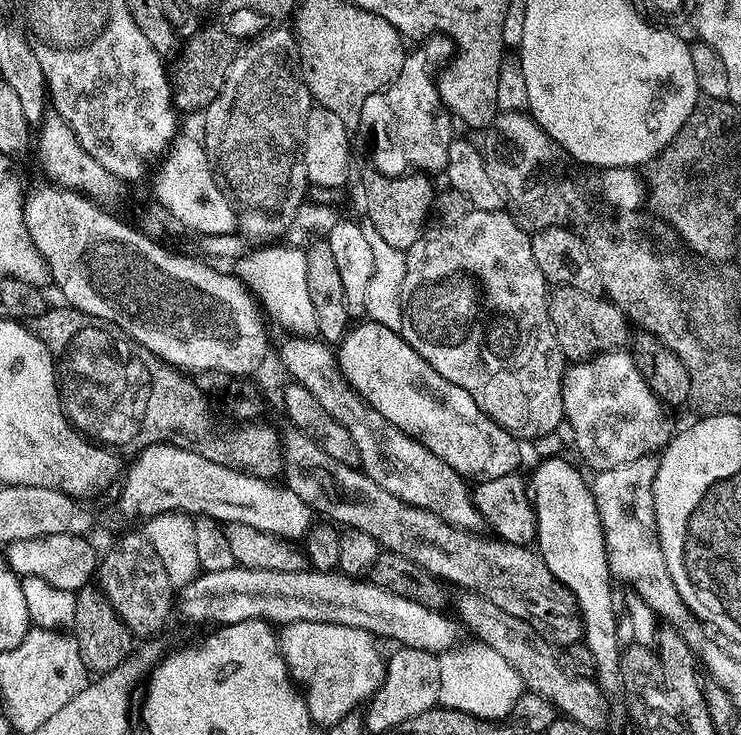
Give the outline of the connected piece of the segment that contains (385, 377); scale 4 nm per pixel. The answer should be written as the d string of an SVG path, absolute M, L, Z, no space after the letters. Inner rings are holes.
M369 319L360 323L364 324L358 325L357 328L356 325L349 327L338 345L340 369L344 371L345 378L354 391L359 392L360 399L378 410L382 418L398 426L398 430L402 430L406 435L420 441L434 454L438 454L438 458L442 458L446 466L452 467L456 464L456 448L468 448L468 412L476 412L478 402L474 402L474 398L470 398L470 394L462 390L462 386L454 386L454 382L442 378L442 374L438 374L434 366L427 364L400 337L399 332Z

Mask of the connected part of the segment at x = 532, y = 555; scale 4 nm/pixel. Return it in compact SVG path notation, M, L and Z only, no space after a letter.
M291 426L285 428L286 430L283 429L282 432L282 480L288 489L302 498L302 502L311 508L313 513L321 512L324 515L321 517L325 521L337 526L366 530L370 538L380 543L381 549L409 559L440 582L450 580L454 584L462 584L460 586L463 589L474 592L478 596L490 598L494 606L502 606L506 614L514 614L514 618L522 618L530 626L534 626L538 634L542 634L557 646L581 643L584 622L581 619L580 607L576 604L574 594L550 572L539 551L522 544L507 544L499 538L487 540L484 536L476 536L480 534L475 531L455 528L453 524L448 524L432 512L422 510L418 506L410 506L394 498L390 490L382 490L382 486L378 486L378 482L371 480L360 468L342 466L342 462L330 458L330 454L326 454L322 446L318 446L310 437L302 434L302 430Z

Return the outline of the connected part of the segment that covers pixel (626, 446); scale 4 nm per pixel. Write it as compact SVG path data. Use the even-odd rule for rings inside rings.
M609 350L569 363L564 369L562 402L564 420L572 427L576 448L593 473L659 453L674 436L669 409L652 393L624 350Z

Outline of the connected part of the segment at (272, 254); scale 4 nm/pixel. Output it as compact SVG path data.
M272 242L267 246L253 248L256 248L253 252L245 251L235 257L236 277L256 297L261 309L269 317L272 315L282 327L289 328L289 333L315 333L314 306L310 303L310 294L306 290L305 249L287 248L284 242Z

